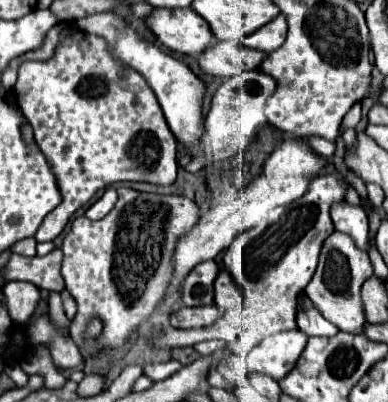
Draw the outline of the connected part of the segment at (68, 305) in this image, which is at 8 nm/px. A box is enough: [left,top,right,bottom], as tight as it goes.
[61,290,77,322]

